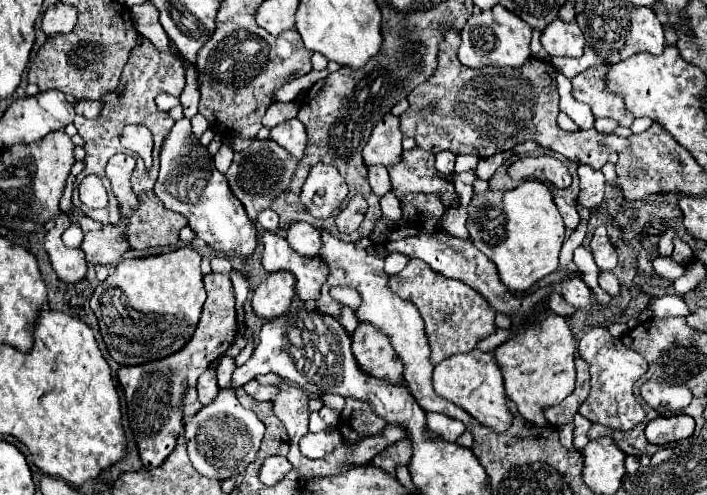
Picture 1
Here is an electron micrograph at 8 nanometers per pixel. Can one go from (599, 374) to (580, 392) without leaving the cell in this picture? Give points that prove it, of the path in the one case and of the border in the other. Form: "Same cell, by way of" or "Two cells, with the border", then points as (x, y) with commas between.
Two cells, with the border (577, 355), (580, 355), (589, 364), (590, 373), (589, 396), (586, 398), (586, 400), (584, 400), (584, 403), (580, 406), (579, 412)

